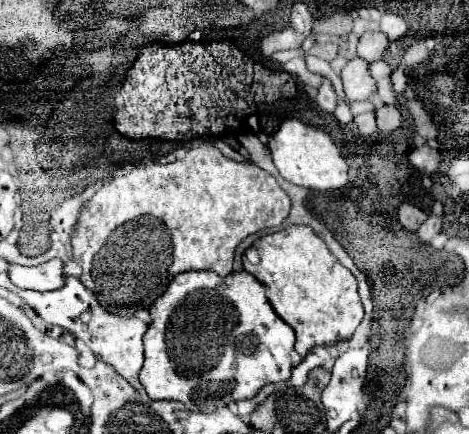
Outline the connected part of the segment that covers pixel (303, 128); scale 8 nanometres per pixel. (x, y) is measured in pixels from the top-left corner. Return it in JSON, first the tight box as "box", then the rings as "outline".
{"box":[269,120,349,190],"outline":[[[285,120],[279,130],[269,138],[269,150],[273,154],[273,162],[281,176],[297,186],[305,186],[311,190],[335,190],[347,184],[349,180],[349,166],[347,160],[343,158],[339,146],[333,142],[329,134],[323,130],[309,126],[301,120]]]}

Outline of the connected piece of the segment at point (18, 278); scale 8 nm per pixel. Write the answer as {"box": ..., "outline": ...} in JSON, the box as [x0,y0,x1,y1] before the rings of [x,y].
{"box":[9,258,65,290],"outline":[[[55,258],[41,266],[25,268],[11,264],[9,266],[9,278],[19,288],[31,288],[31,290],[57,290],[65,284],[63,274],[63,260]]]}

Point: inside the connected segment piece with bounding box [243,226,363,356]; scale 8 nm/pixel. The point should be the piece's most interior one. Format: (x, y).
(316, 295)

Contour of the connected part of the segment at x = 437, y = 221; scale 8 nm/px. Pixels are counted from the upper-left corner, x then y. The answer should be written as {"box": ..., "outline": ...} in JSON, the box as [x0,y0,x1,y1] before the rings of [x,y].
{"box":[417,216,441,242],"outline":[[[429,216],[429,218],[421,224],[421,228],[417,230],[417,234],[419,234],[419,238],[421,238],[423,242],[431,242],[439,232],[441,232],[441,218],[439,218],[439,216]]]}

